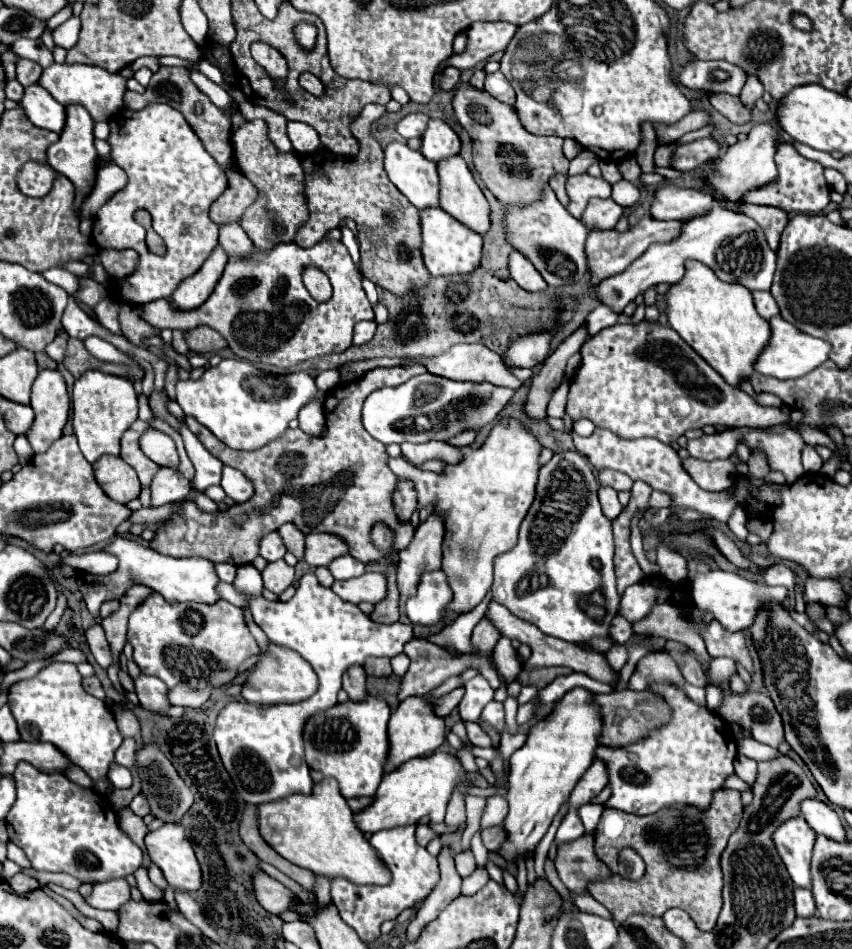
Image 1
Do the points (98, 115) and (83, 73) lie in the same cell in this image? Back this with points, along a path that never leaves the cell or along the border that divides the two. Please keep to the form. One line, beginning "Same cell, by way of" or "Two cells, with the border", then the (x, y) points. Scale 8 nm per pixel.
Same cell, by way of (93, 109)

